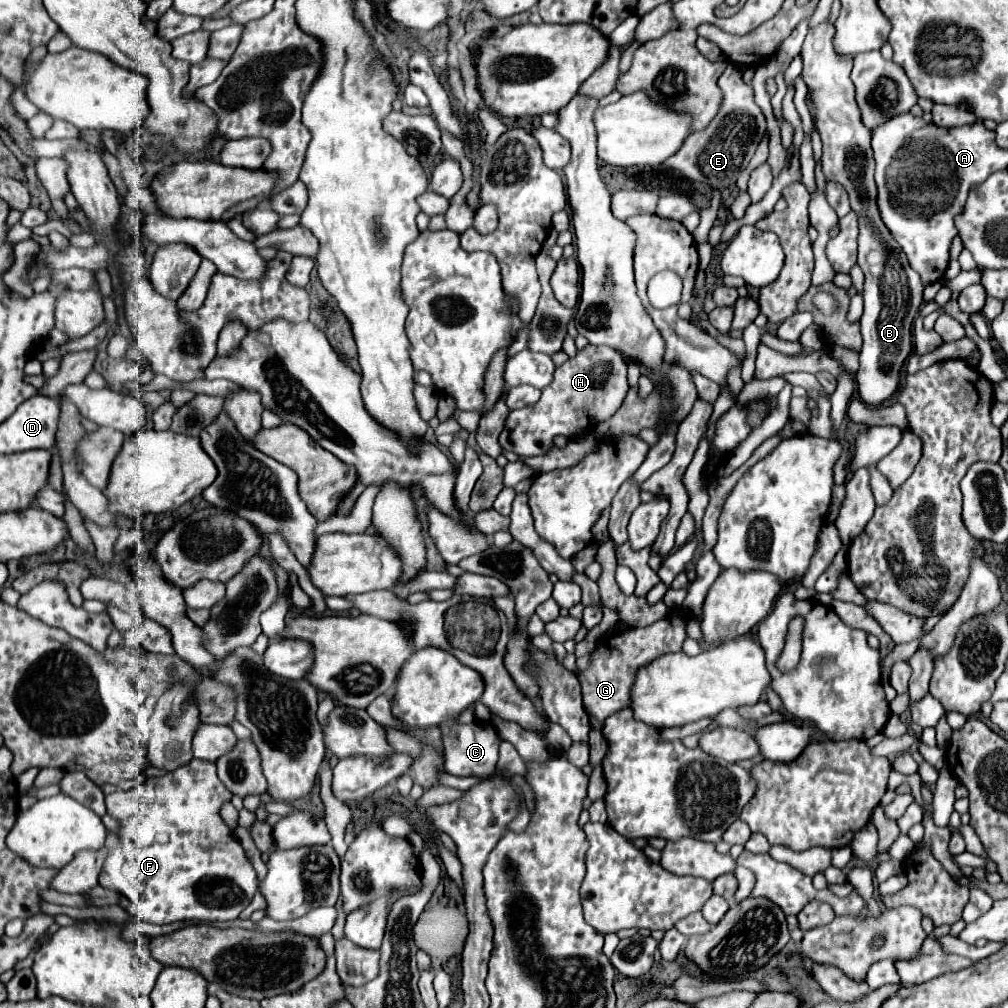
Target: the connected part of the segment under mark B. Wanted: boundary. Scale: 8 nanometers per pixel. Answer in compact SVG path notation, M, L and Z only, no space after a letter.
M828 23L810 29L802 47L802 79L808 87L806 101L814 105L814 127L822 137L822 171L828 181L840 183L848 197L850 207L858 215L858 265L864 271L864 315L862 325L862 349L860 369L856 371L856 383L860 397L868 405L882 405L890 399L900 383L900 373L906 357L912 351L912 323L924 303L924 283L910 267L906 253L884 225L878 211L878 189L874 181L874 155L872 155L872 131L862 123L860 109L854 95L854 83L850 79L852 61L838 57L832 47L834 27Z

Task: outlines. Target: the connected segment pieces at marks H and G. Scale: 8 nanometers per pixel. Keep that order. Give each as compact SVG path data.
M586 345L576 357L556 367L554 379L546 389L542 389L538 403L508 413L498 443L520 457L544 455L552 447L552 439L556 435L576 435L580 429L588 429L596 421L614 415L622 405L622 397L628 387L626 359L622 353L606 345Z
M672 609L662 621L654 625L648 625L644 629L626 627L618 633L608 635L604 641L598 643L592 655L590 669L580 673L584 705L596 719L604 721L610 713L616 713L618 709L624 709L632 703L630 693L632 693L632 685L634 685L634 679L640 667L650 665L654 659L666 653L676 653L682 649L682 641L686 639L686 631L684 631L686 619L688 615L682 609Z

